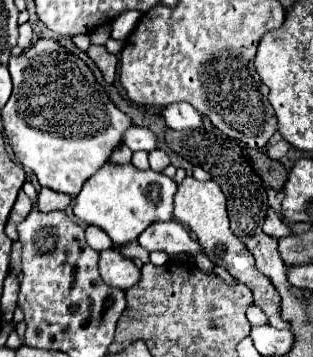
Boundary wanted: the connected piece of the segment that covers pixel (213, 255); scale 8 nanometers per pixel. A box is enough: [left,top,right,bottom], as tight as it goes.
[174,176,284,324]

